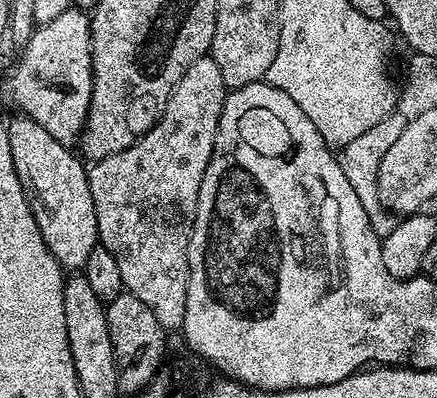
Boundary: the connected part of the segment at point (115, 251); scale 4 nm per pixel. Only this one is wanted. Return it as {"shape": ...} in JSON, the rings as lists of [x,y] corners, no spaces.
{"shape":[[[206,57],[195,61],[191,65],[191,69],[187,69],[187,73],[183,73],[183,77],[180,81],[173,86],[171,97],[165,100],[161,117],[157,120],[156,125],[154,125],[135,145],[131,145],[127,149],[123,149],[119,153],[115,153],[106,159],[98,159],[88,168],[89,184],[91,185],[91,201],[95,201],[97,238],[100,246],[107,248],[111,253],[111,257],[115,257],[115,261],[119,264],[119,273],[123,276],[125,291],[128,292],[128,294],[139,297],[139,301],[143,301],[143,305],[147,305],[147,309],[151,309],[151,313],[155,313],[155,321],[159,321],[159,325],[166,329],[172,329],[172,327],[174,327],[174,329],[180,329],[183,325],[183,317],[187,313],[189,238],[193,232],[193,222],[195,221],[195,213],[199,205],[199,189],[203,181],[203,173],[207,169],[207,165],[213,156],[217,126],[219,125],[219,117],[223,113],[226,94],[227,88],[223,81],[223,69],[219,69],[219,65],[215,65],[213,58]]]}

